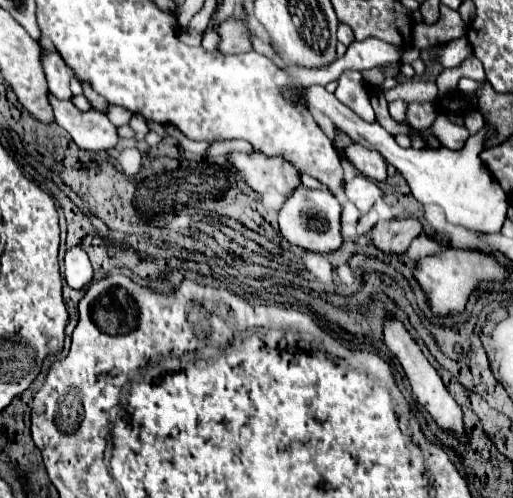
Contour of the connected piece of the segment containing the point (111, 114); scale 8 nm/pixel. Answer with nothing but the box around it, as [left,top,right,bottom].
[108,106,132,126]

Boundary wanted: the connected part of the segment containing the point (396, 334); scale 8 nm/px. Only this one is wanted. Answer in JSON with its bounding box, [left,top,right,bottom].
[384,316,468,442]

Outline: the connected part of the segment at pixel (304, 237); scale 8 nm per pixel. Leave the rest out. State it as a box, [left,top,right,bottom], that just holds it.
[278,188,342,254]

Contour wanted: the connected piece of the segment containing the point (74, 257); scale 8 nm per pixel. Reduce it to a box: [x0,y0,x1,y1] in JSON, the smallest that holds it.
[64,244,92,290]

